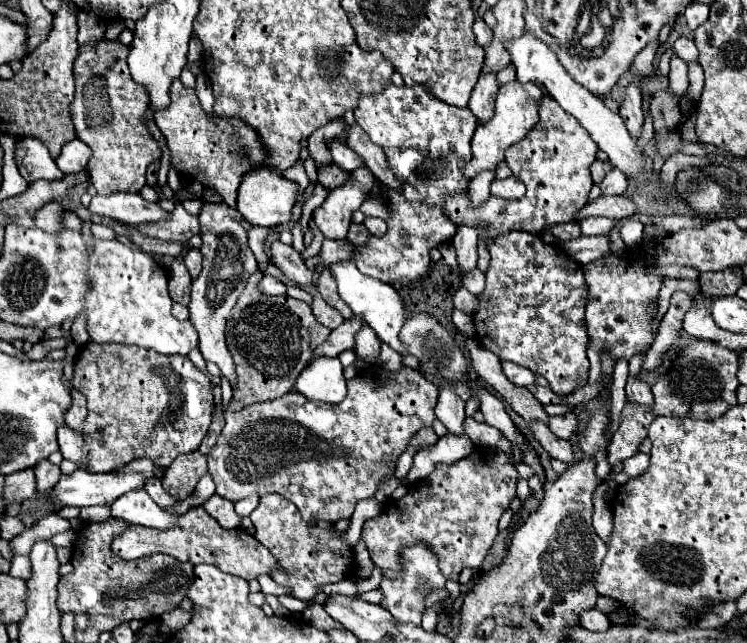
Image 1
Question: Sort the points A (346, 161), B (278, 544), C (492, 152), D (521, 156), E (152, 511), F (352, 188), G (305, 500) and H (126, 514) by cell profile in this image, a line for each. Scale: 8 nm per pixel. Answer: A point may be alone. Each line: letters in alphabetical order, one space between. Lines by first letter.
A
B
C
D
E H
F
G

